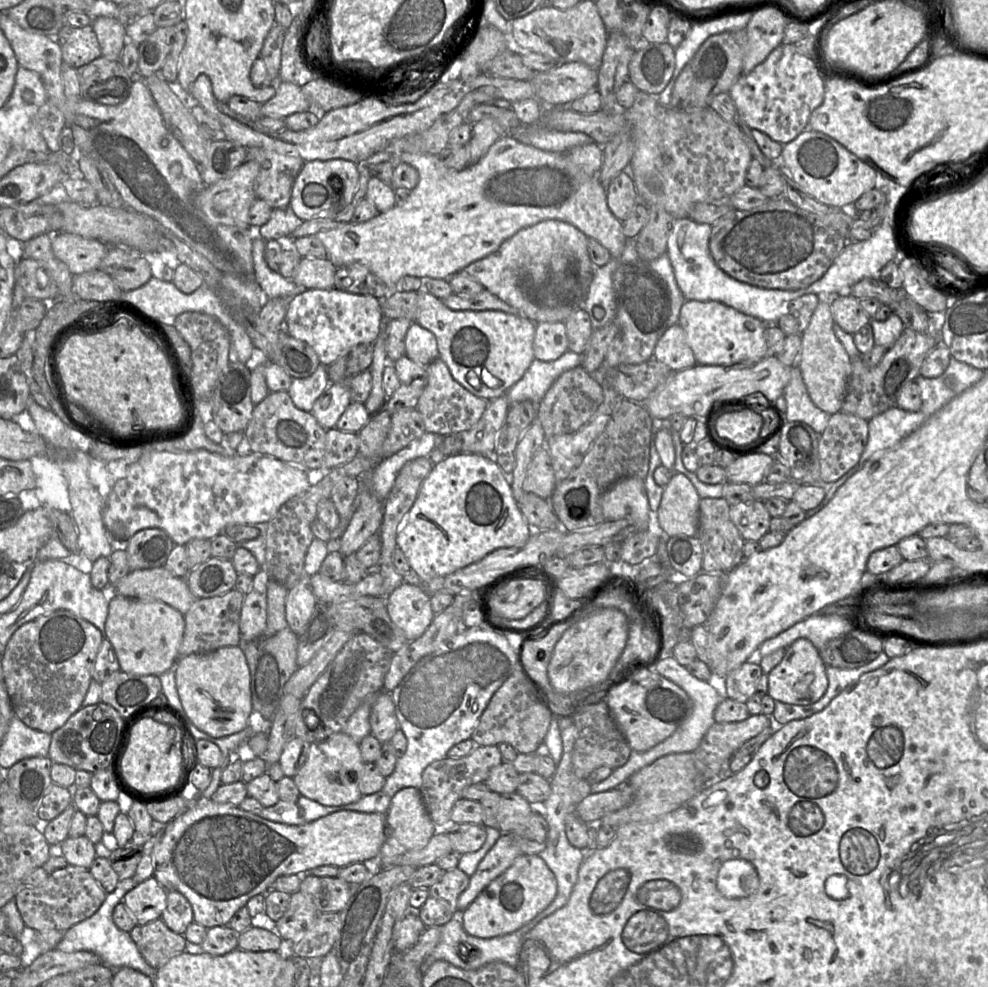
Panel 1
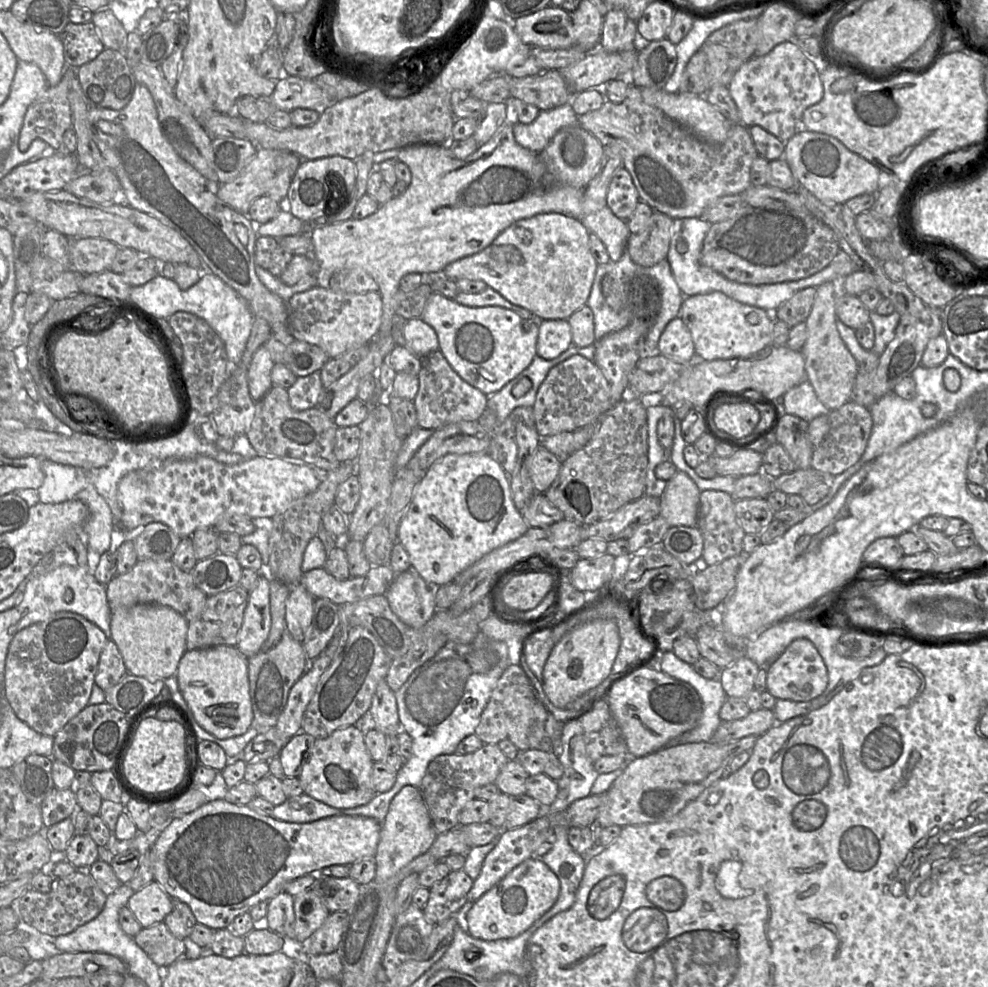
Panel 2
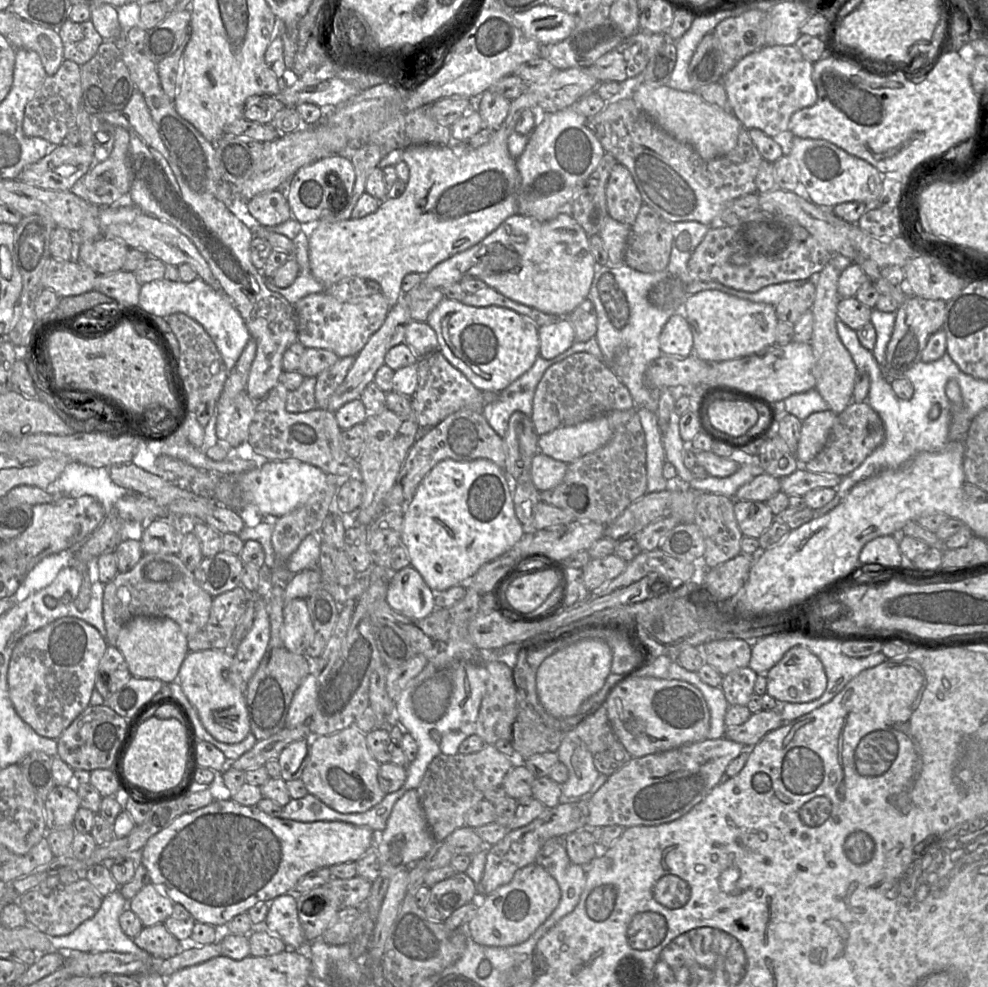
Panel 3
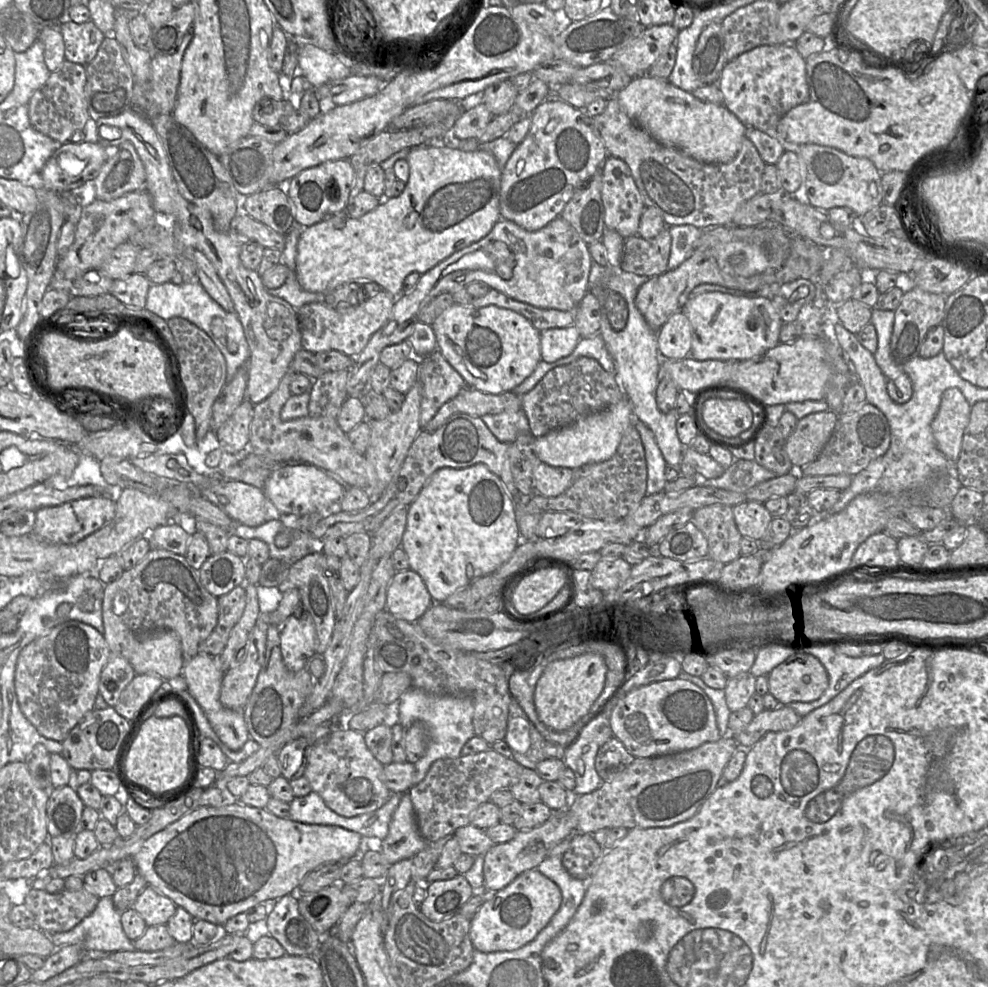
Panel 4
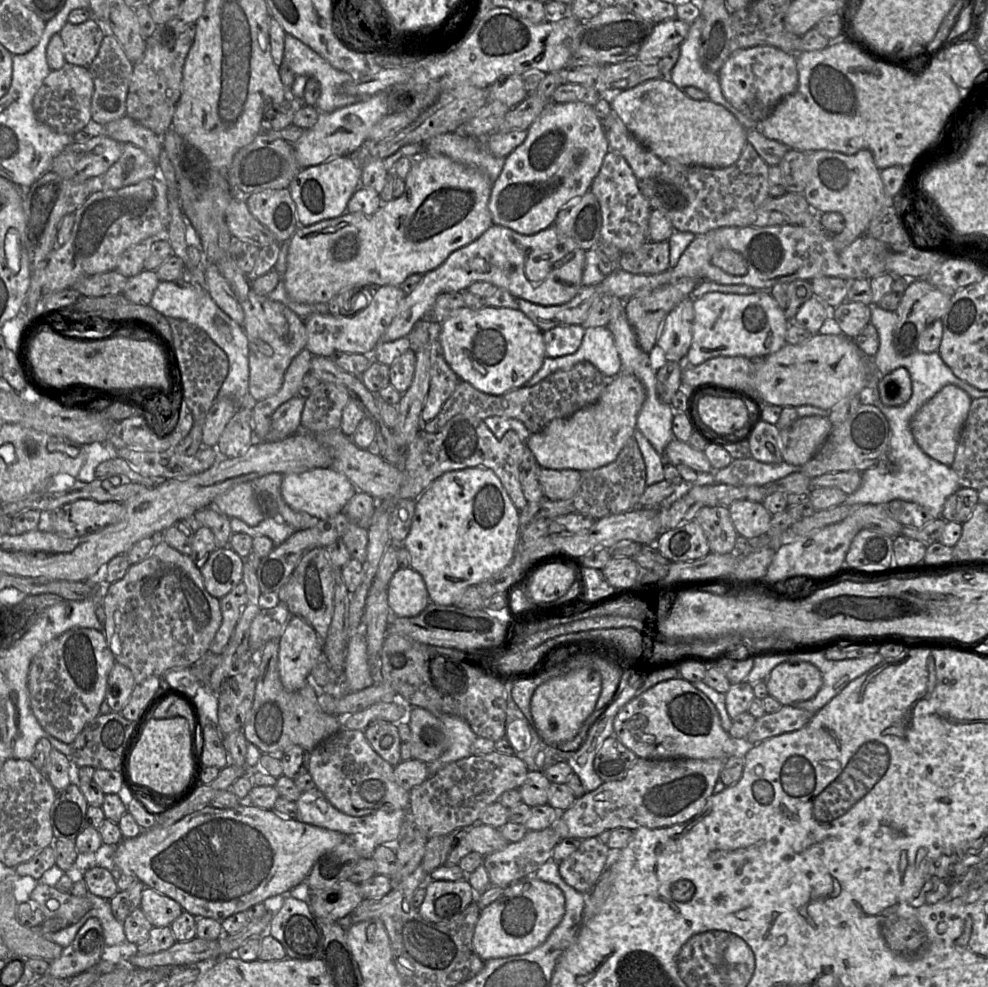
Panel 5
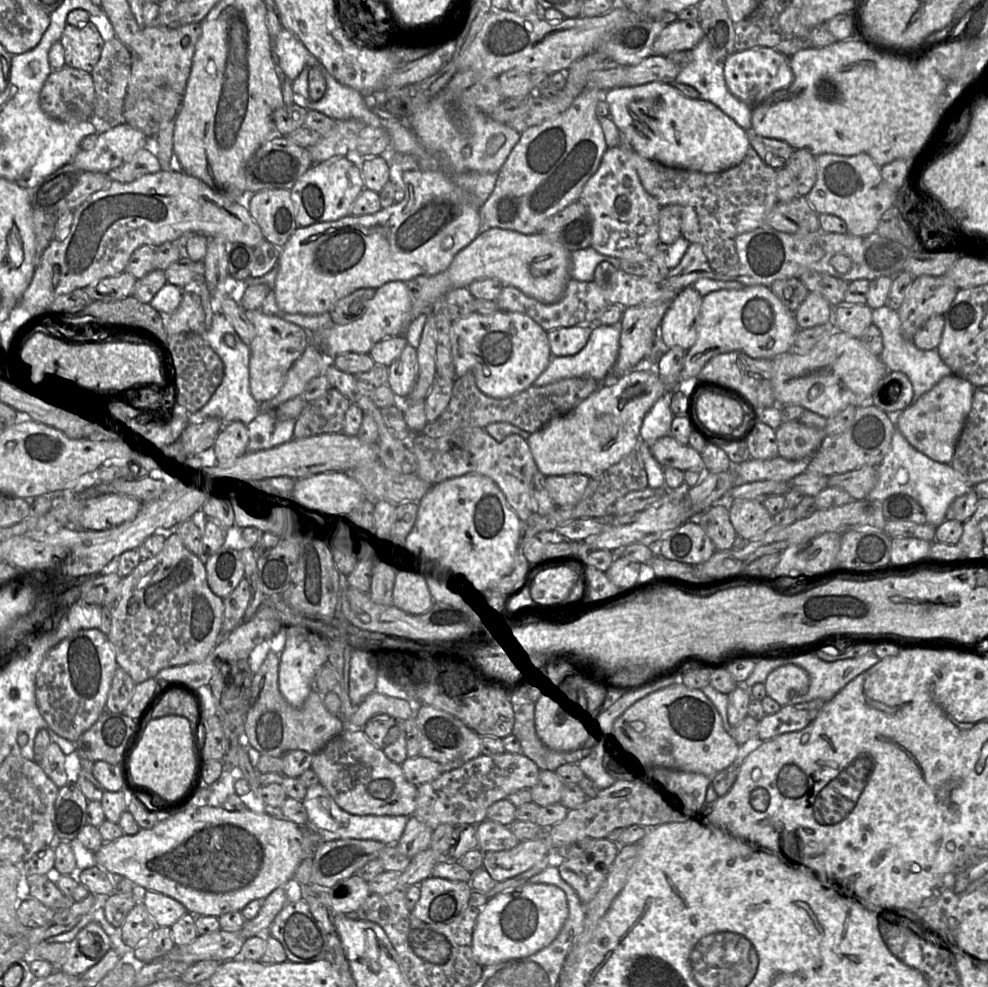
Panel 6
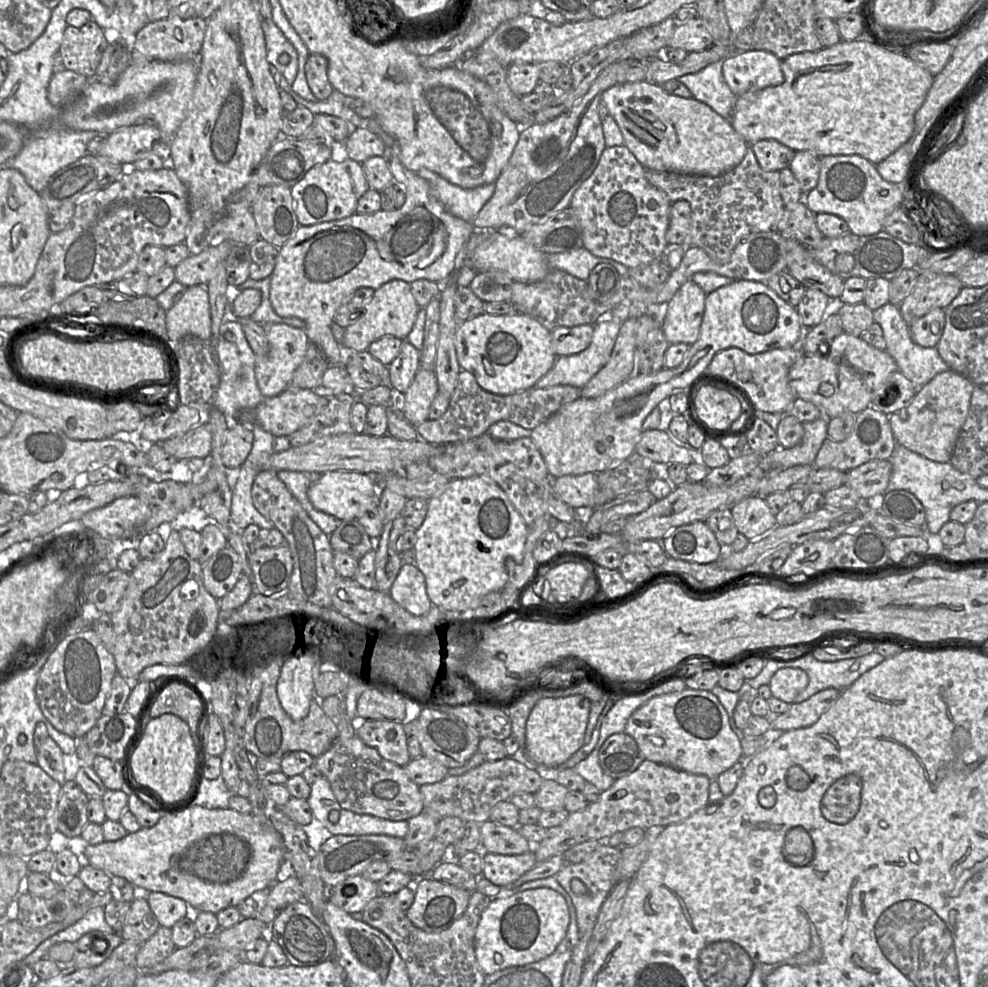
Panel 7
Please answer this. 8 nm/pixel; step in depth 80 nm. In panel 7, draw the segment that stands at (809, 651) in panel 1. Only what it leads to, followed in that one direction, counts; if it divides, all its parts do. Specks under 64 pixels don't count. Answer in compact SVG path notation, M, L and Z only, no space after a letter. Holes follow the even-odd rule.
M781 668L772 676L769 687L774 696L788 704L794 703L794 699L808 685L808 675L800 668Z

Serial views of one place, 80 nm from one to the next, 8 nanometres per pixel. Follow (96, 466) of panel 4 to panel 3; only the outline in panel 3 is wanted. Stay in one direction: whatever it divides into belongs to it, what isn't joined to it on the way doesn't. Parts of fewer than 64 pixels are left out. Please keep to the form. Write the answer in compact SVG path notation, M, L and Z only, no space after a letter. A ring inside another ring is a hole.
M68 461L62 474L45 491L65 497L90 495L96 498L106 515L114 510L116 502L128 491L116 485L109 468L96 468L75 461Z

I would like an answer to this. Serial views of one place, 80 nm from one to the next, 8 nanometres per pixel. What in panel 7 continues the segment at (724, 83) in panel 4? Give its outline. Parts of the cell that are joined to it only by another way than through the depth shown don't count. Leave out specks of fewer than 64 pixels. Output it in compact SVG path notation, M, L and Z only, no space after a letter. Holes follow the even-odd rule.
M765 50L737 51L723 60L723 76L736 96L784 82L782 60Z

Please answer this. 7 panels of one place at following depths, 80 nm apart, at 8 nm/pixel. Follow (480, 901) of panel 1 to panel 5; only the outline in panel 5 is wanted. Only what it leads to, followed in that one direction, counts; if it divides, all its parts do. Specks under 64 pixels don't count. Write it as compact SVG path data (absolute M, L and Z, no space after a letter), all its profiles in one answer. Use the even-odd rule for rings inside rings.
M527 875L504 889L503 894L480 912L473 947L484 960L522 955L540 946L565 914L565 897L555 884Z

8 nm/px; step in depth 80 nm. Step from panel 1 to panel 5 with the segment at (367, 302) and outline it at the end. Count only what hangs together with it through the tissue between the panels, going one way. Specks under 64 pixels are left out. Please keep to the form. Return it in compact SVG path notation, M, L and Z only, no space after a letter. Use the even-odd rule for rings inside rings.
M382 286L377 288L371 303L355 316L333 316L330 313L309 315L303 320L307 332L306 349L314 357L330 358L335 353L371 355L395 317L404 297L405 293L401 287Z

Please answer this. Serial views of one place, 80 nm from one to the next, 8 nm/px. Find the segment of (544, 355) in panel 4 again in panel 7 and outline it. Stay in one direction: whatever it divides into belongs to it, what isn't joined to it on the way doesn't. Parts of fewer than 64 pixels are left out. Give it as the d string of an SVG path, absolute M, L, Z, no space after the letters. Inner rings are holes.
M583 324L574 327L558 327L551 332L552 347L556 355L578 354L592 342L594 325Z

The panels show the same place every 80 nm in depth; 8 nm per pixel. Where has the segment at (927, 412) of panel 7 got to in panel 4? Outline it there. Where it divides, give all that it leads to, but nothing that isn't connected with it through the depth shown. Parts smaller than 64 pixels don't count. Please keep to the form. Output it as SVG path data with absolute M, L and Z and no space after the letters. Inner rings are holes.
M951 387L943 392L939 409L931 423L938 449L953 463L959 458L970 411L971 406L962 392Z

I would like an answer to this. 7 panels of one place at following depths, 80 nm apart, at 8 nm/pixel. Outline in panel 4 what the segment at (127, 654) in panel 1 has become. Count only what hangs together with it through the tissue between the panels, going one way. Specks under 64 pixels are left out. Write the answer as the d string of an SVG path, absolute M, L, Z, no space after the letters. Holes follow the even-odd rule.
M156 630L139 638L138 648L132 653L129 663L136 675L157 674L163 680L182 675L184 659L178 635L172 630Z

